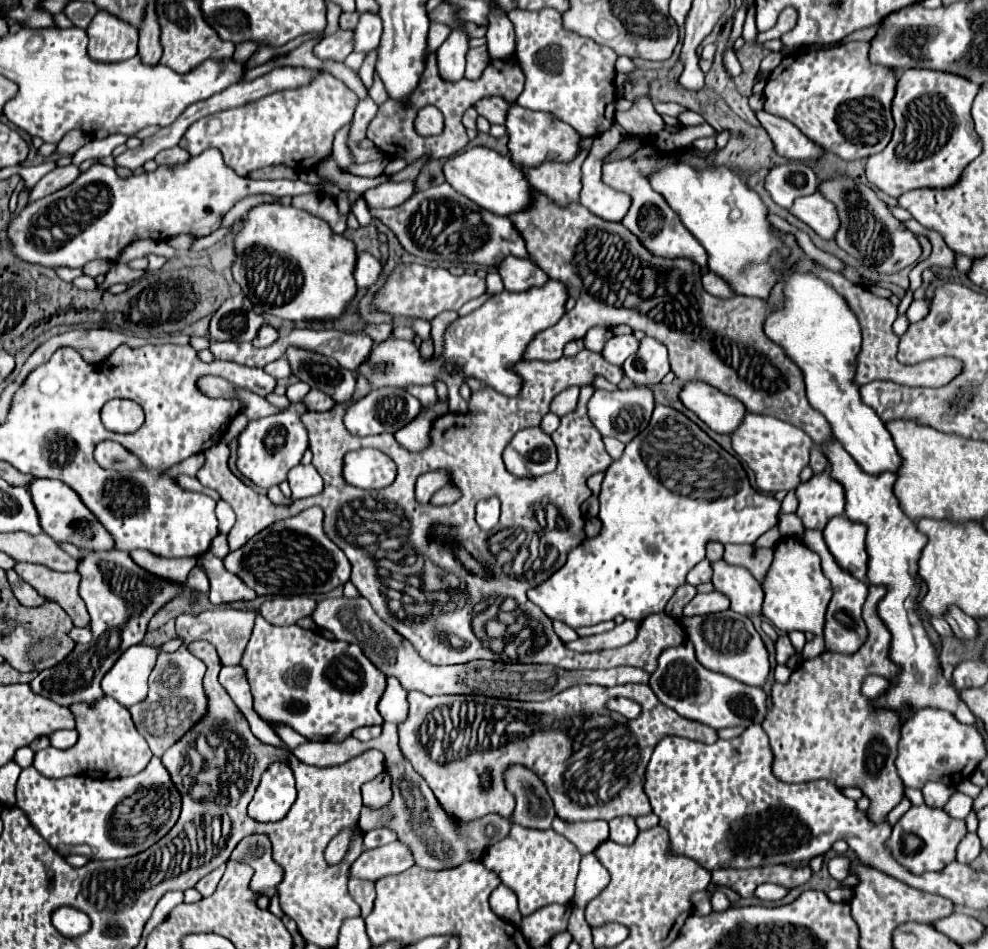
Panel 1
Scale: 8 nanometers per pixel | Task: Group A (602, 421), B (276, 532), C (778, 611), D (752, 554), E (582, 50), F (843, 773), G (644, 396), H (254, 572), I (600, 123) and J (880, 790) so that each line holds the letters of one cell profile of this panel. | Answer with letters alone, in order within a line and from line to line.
A G
B H
C
D
E I
F J

